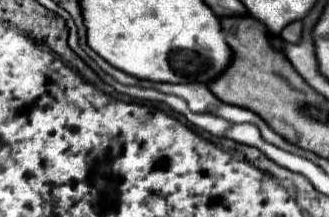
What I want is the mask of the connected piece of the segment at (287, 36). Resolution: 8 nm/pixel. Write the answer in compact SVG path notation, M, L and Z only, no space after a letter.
M296 20L294 24L288 24L288 26L280 32L280 36L282 36L286 42L292 42L292 44L296 44L296 42L300 40L300 34L302 34L302 22L300 22L300 20Z

